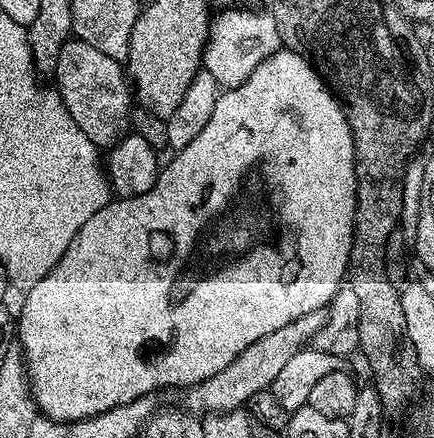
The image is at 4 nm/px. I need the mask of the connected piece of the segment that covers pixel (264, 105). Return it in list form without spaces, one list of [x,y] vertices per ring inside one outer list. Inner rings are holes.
[[[279,50],[273,56],[268,56],[262,60],[260,66],[256,66],[256,70],[252,70],[252,74],[248,74],[248,78],[240,86],[225,89],[219,95],[212,118],[208,118],[208,126],[204,126],[204,130],[200,130],[200,134],[196,134],[196,138],[192,138],[192,142],[188,142],[188,146],[210,166],[210,176],[216,182],[226,182],[226,216],[196,216],[190,208],[174,208],[174,198],[154,188],[139,196],[115,199],[87,217],[87,222],[71,240],[68,250],[63,253],[62,260],[54,266],[52,271],[44,274],[44,278],[40,278],[40,282],[36,282],[31,288],[25,289],[26,301],[22,304],[22,313],[19,311],[16,316],[16,340],[22,345],[22,355],[26,358],[26,374],[30,378],[30,395],[33,396],[34,403],[43,417],[59,422],[83,420],[89,416],[104,414],[116,406],[130,404],[141,396],[154,396],[158,394],[161,388],[189,390],[196,384],[203,384],[205,380],[212,378],[212,374],[220,374],[220,370],[227,368],[242,351],[248,346],[252,346],[252,342],[260,342],[260,338],[264,338],[264,334],[272,334],[276,330],[280,330],[280,326],[288,326],[288,322],[292,322],[304,314],[323,311],[329,305],[331,298],[337,294],[339,288],[343,287],[350,266],[350,251],[354,245],[354,215],[358,201],[358,179],[354,169],[354,139],[352,138],[352,130],[348,126],[346,111],[342,109],[337,96],[327,88],[325,80],[318,74],[318,69],[306,59],[303,53],[297,50]],[[218,166],[226,168],[226,172],[222,174],[222,178],[226,178],[226,180],[218,180]]]

